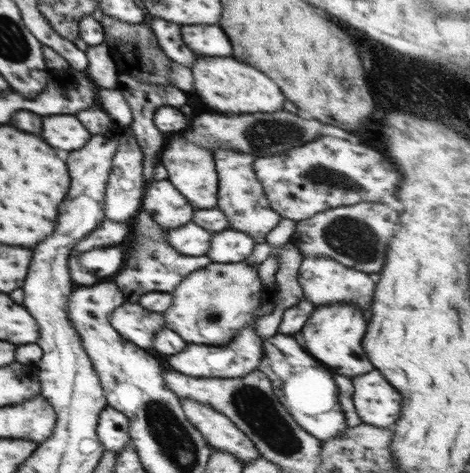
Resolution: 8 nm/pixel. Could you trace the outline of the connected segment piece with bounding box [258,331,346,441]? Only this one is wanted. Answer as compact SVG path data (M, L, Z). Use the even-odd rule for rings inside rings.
M275 331L274 334L276 336L264 342L266 358L262 358L258 370L271 380L279 401L306 433L324 441L338 436L340 430L346 430L346 420L338 404L338 386L334 384L334 375L326 370L328 366L306 352L292 334Z

